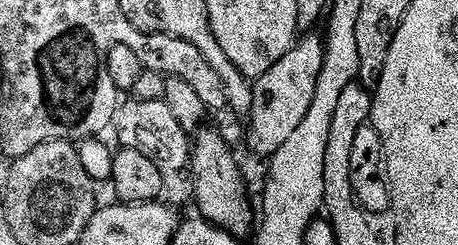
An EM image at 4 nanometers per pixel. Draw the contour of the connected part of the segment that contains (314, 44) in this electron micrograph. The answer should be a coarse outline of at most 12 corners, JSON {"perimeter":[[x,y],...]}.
{"perimeter":[[304,33],[254,79],[247,146],[270,160],[305,120],[325,42]]}

